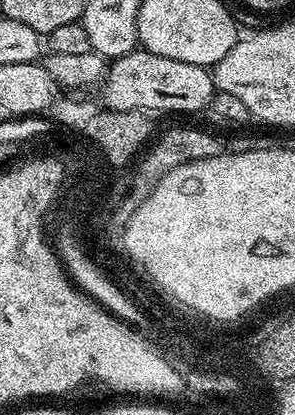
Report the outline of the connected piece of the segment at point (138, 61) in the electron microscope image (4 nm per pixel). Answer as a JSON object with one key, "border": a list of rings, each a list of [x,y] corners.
{"border":[[[136,48],[133,53],[127,53],[115,58],[107,66],[102,90],[104,89],[104,105],[118,111],[130,111],[131,109],[143,109],[160,113],[196,113],[207,110],[214,92],[212,74],[203,65],[194,63],[182,63],[178,59],[166,59],[162,55],[154,55],[146,50]]]}

